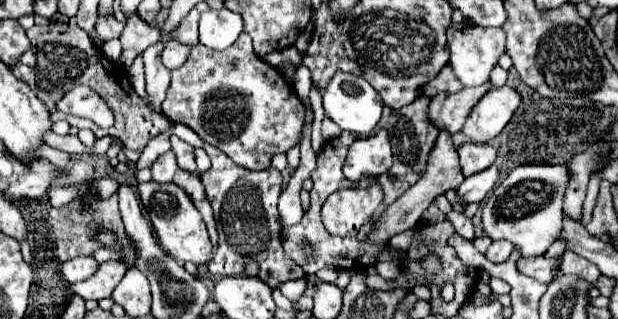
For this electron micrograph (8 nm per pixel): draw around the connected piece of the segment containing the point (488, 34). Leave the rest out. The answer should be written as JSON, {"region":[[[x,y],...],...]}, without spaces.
{"region":[[[467,22],[451,24],[447,28],[447,46],[451,52],[449,66],[463,86],[479,86],[489,80],[491,68],[497,64],[497,58],[505,52],[505,32],[501,28],[479,28]]]}

